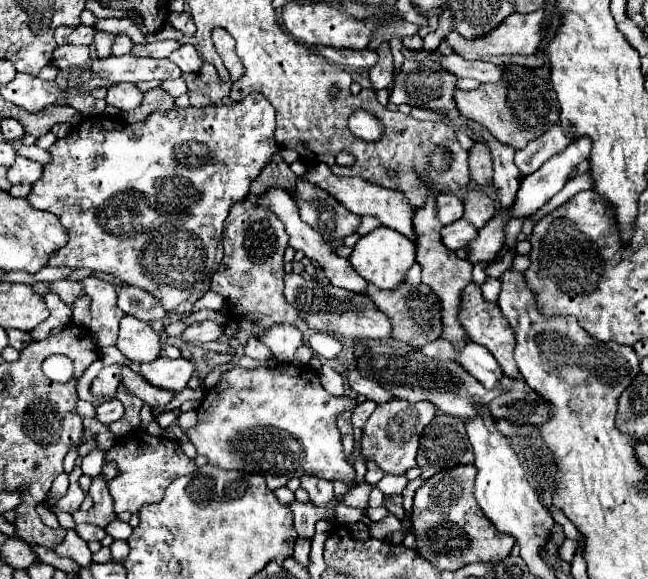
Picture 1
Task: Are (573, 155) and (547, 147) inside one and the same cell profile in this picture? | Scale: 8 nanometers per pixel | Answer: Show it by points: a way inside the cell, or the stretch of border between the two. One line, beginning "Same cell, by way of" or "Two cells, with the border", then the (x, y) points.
Two cells, with the border (523, 177), (539, 170), (540, 166), (544, 165), (544, 162), (565, 150), (565, 147), (568, 147), (574, 138)

